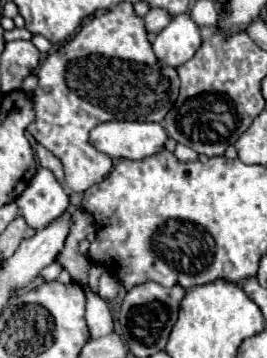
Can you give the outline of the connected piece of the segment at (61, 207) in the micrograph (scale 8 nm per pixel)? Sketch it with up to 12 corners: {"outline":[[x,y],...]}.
{"outline":[[38,168],[16,204],[40,230],[68,208],[68,194]]}

